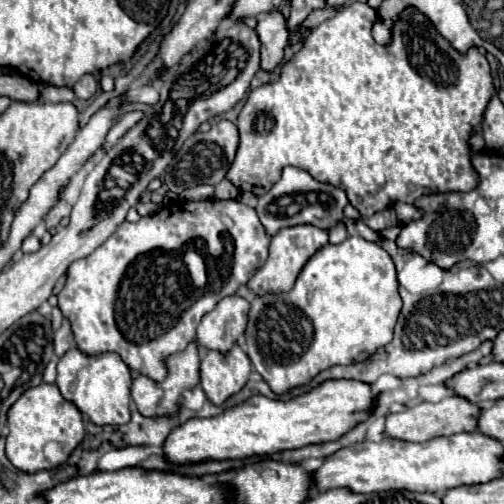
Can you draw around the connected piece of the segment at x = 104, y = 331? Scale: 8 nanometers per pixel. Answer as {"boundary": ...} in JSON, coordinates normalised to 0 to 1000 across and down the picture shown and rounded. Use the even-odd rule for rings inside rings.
{"boundary":[[[353,397],[353,401],[341,401],[337,409],[325,409],[317,421],[310,421],[302,429],[278,433],[266,444],[242,440],[234,448],[234,460],[226,460],[226,468],[218,468],[218,476],[210,476],[210,484],[194,488],[179,508],[143,520],[135,540],[131,540],[131,563],[127,563],[123,579],[115,583],[115,611],[123,615],[127,631],[139,635],[139,651],[147,651],[151,690],[163,702],[198,706],[198,702],[210,702],[210,698],[226,698],[242,710],[242,718],[266,742],[282,742],[282,746],[294,746],[310,758],[321,758],[321,754],[329,754],[329,714],[333,714],[333,706],[365,698],[377,679],[389,679],[389,651],[393,651],[401,627],[409,619],[417,619],[425,611],[425,603],[433,603],[433,595],[440,595],[448,587],[460,587],[480,560],[492,560],[492,552],[512,532],[520,532],[520,524],[528,520],[528,508],[532,508],[532,484],[536,484],[536,472],[528,468],[516,437],[508,429],[508,417],[480,405],[476,397],[397,397],[397,401],[357,401]]]}

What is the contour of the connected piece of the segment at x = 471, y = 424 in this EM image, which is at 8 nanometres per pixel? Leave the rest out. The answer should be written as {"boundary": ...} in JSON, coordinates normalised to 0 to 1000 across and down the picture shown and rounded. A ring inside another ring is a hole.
{"boundary":[[[913,786],[881,790],[877,798],[829,798],[810,806],[802,817],[766,825],[766,861],[790,873],[810,877],[845,877],[869,865],[897,865],[909,857],[944,857],[948,853],[948,802],[933,802]]]}

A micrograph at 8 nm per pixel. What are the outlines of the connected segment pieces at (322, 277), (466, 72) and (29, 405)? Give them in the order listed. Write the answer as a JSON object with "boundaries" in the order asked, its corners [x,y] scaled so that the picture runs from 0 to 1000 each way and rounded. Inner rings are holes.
{"boundaries":[[[[690,468],[679,484],[647,484],[599,532],[583,571],[563,583],[508,587],[496,611],[496,635],[484,663],[484,698],[500,714],[504,734],[524,750],[544,782],[560,786],[575,774],[615,762],[631,738],[671,722],[706,722],[738,706],[750,690],[778,675],[782,643],[798,615],[782,520],[770,500],[718,468]]],[[[698,4],[690,16],[675,20],[667,32],[639,44],[611,71],[611,79],[603,83],[595,103],[583,111],[583,119],[575,119],[567,131],[560,131],[560,147],[548,163],[516,171],[492,187],[492,198],[468,238],[468,250],[476,262],[476,290],[472,290],[468,313],[448,345],[448,357],[456,357],[476,381],[504,381],[508,389],[516,389],[516,385],[532,381],[556,357],[556,345],[567,329],[587,329],[587,333],[615,341],[615,349],[631,361],[663,365],[667,373],[679,373],[687,381],[694,405],[714,421],[714,429],[734,433],[754,417],[778,413],[782,401],[794,397],[794,389],[798,389],[798,401],[821,401],[833,385],[845,385],[845,381],[861,385],[861,381],[933,381],[933,377],[940,377],[940,365],[948,365],[948,341],[940,341],[937,313],[933,313],[937,294],[929,282],[933,282],[933,270],[940,266],[940,258],[956,246],[964,206],[972,202],[972,194],[984,183],[980,155],[972,147],[964,111],[948,95],[933,95],[929,107],[921,107],[921,111],[909,107],[893,91],[893,83],[881,79],[865,63],[865,56],[845,40],[845,32],[837,32],[833,24],[825,24],[817,16],[810,16],[798,28],[798,36],[782,48],[782,79],[766,95],[742,83],[738,44],[742,44],[742,16],[730,16],[730,8],[722,8],[722,4]],[[813,369],[829,373],[829,385],[813,385]]],[[[79,762],[71,770],[52,774],[36,798],[16,817],[16,849],[20,861],[12,869],[12,905],[16,913],[44,937],[75,937],[103,933],[119,921],[103,921],[87,905],[87,881],[107,873],[123,885],[127,901],[143,901],[147,889],[167,869],[167,837],[155,810],[127,794],[111,762]]]]}

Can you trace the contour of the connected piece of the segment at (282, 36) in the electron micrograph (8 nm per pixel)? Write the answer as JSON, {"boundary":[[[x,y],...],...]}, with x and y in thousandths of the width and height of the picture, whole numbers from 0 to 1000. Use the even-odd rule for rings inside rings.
{"boundary":[[[536,24],[508,52],[516,87],[520,87],[520,139],[540,143],[563,119],[563,95],[571,83],[567,40],[556,24]]]}

